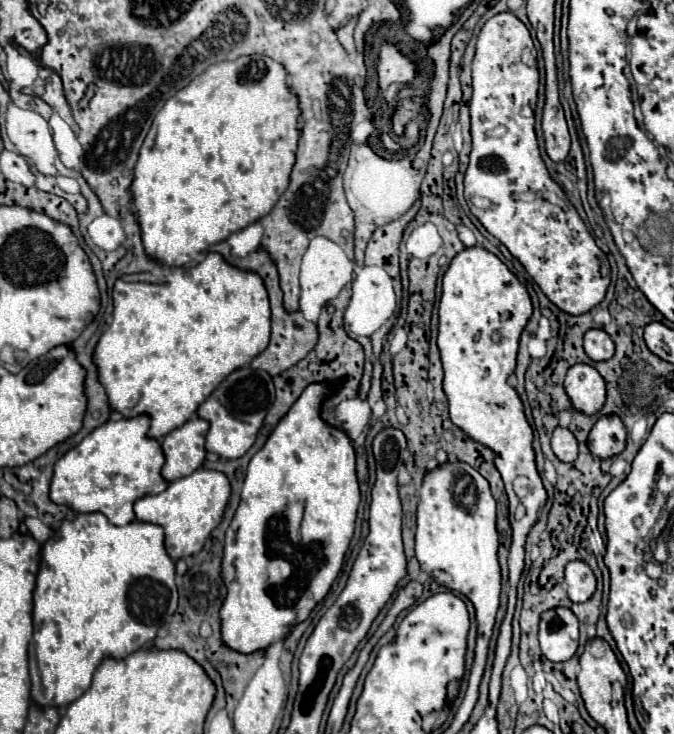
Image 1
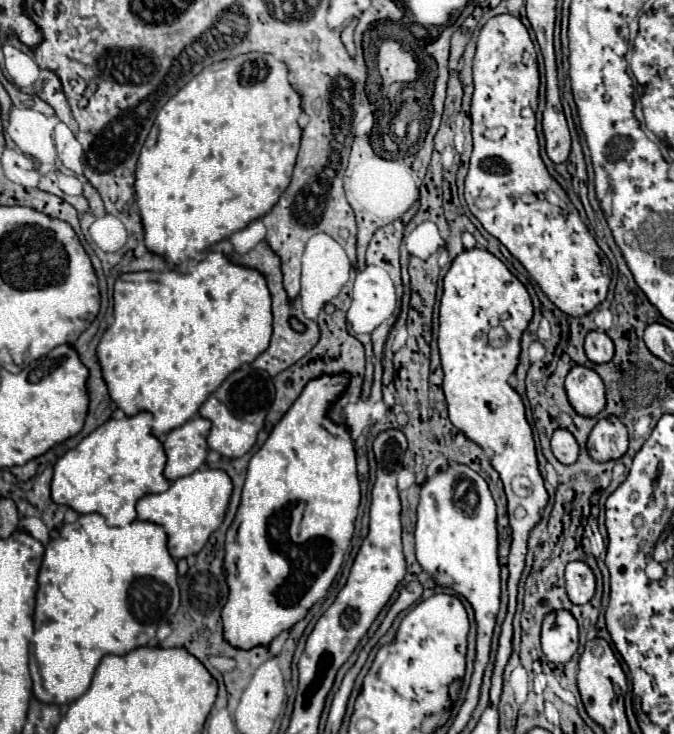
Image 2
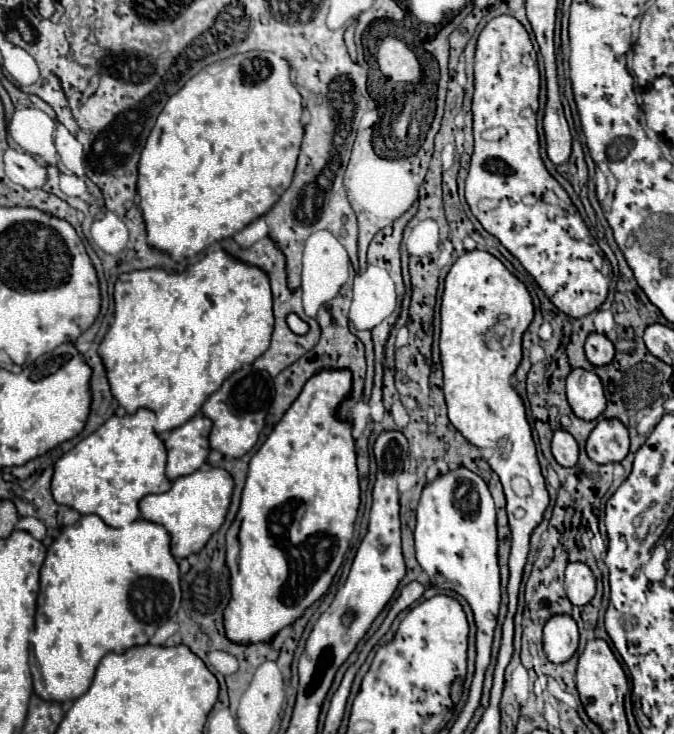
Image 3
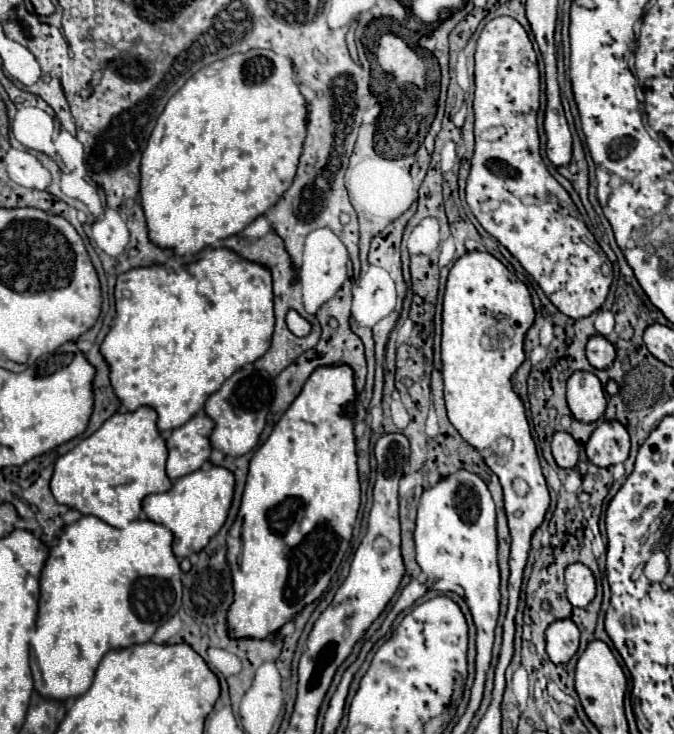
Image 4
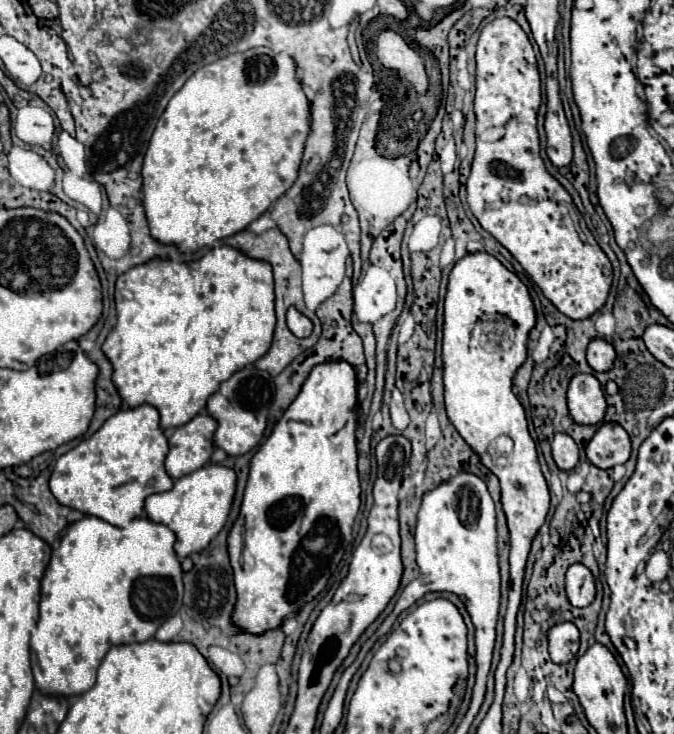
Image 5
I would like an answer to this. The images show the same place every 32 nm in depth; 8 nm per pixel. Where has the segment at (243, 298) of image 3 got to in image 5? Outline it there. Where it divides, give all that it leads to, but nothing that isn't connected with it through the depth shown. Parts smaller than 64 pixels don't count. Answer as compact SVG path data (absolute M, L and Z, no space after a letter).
M218 246L194 262L172 262L170 258L152 258L118 276L114 294L118 322L108 334L102 350L114 366L112 380L128 406L152 404L160 412L160 424L166 430L190 422L206 408L208 398L222 380L262 358L276 326L274 314L274 274L266 260L254 260L232 246Z

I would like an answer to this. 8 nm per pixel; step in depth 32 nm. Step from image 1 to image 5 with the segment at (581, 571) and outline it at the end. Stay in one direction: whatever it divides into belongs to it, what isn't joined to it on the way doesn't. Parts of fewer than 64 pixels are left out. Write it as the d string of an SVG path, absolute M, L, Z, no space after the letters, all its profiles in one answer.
M574 564L568 568L566 594L568 594L570 604L576 608L586 608L588 604L592 604L592 600L596 596L596 584L594 584L592 572L586 566Z

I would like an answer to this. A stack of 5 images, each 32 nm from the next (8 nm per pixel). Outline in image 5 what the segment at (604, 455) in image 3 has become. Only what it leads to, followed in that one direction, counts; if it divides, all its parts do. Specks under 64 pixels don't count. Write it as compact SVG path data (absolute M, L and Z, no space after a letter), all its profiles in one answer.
M604 422L586 446L588 460L602 470L626 464L630 458L630 438L620 424Z

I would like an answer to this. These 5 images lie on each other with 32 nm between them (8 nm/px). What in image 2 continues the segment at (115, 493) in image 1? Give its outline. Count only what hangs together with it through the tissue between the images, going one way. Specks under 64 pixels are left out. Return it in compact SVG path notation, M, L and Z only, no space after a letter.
M150 412L110 418L76 448L68 450L54 464L52 500L70 506L78 514L102 514L110 526L126 526L138 518L136 502L146 494L160 494L170 488L164 476L166 452L162 442L152 434Z

